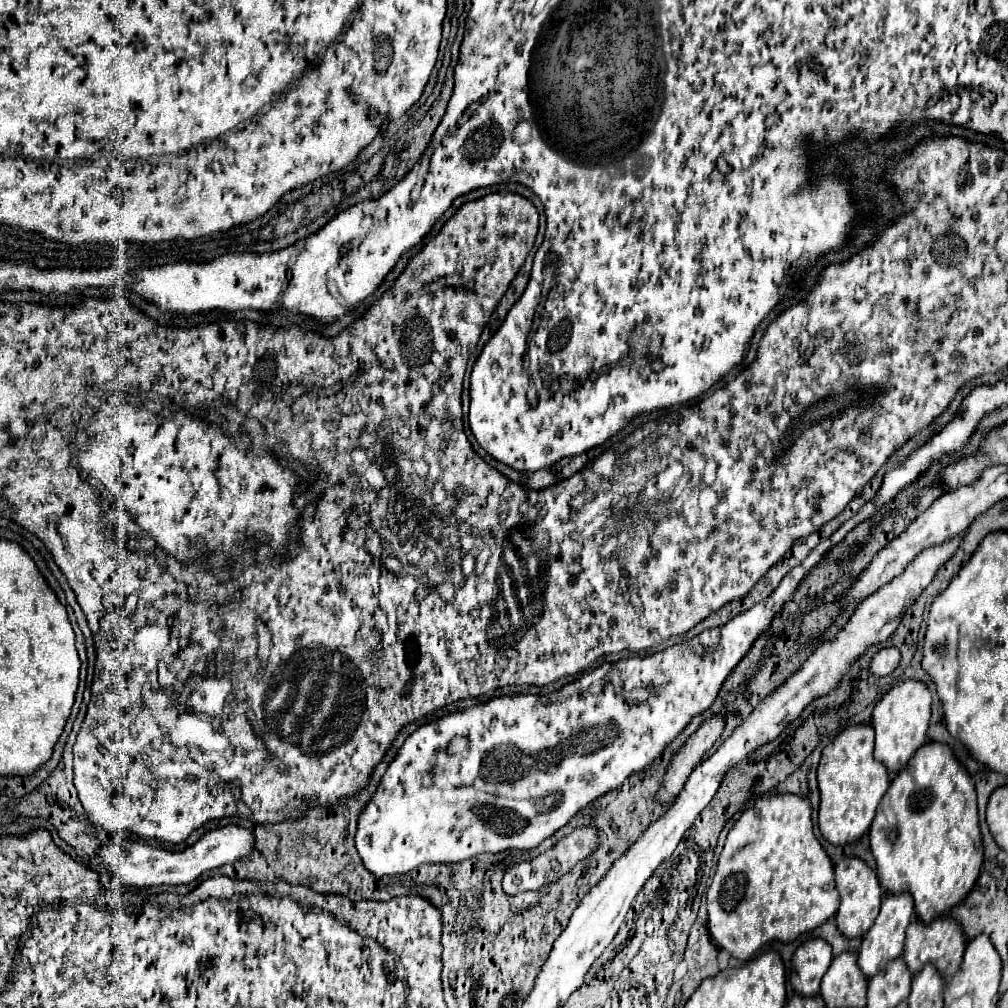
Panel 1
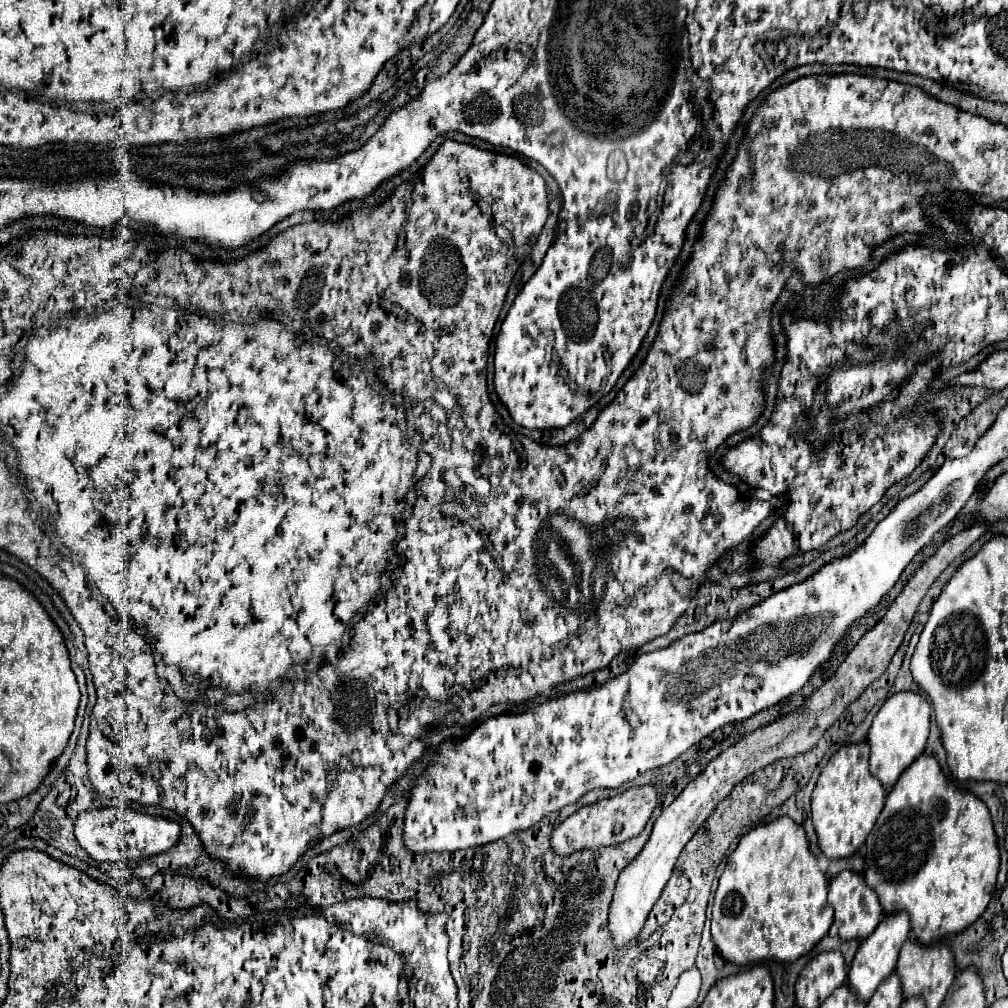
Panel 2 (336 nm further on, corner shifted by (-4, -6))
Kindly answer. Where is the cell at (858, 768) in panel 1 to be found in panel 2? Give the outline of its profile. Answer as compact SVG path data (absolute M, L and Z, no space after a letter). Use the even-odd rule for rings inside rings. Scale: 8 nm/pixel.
M868 742L842 746L824 766L812 792L812 822L818 836L818 846L826 858L848 858L872 832L878 814L884 806L884 788L868 770Z

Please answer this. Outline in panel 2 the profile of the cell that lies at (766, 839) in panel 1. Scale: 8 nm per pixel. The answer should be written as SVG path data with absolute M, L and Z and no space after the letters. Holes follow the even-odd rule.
M782 816L756 826L742 836L736 850L728 856L718 882L712 908L716 950L724 960L738 966L744 956L794 962L810 952L834 922L832 908L826 904L826 892L828 878L820 870L800 824Z

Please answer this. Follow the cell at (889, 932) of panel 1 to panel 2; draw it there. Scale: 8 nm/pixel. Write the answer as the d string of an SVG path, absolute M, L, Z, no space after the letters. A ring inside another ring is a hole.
M894 912L894 914L886 914L880 920L880 924L876 926L876 930L860 944L860 948L852 960L852 966L850 966L848 986L858 994L858 998L862 1002L868 1002L872 998L872 994L876 992L878 984L896 970L898 954L900 954L902 944L908 940L908 934L910 934L908 912Z

